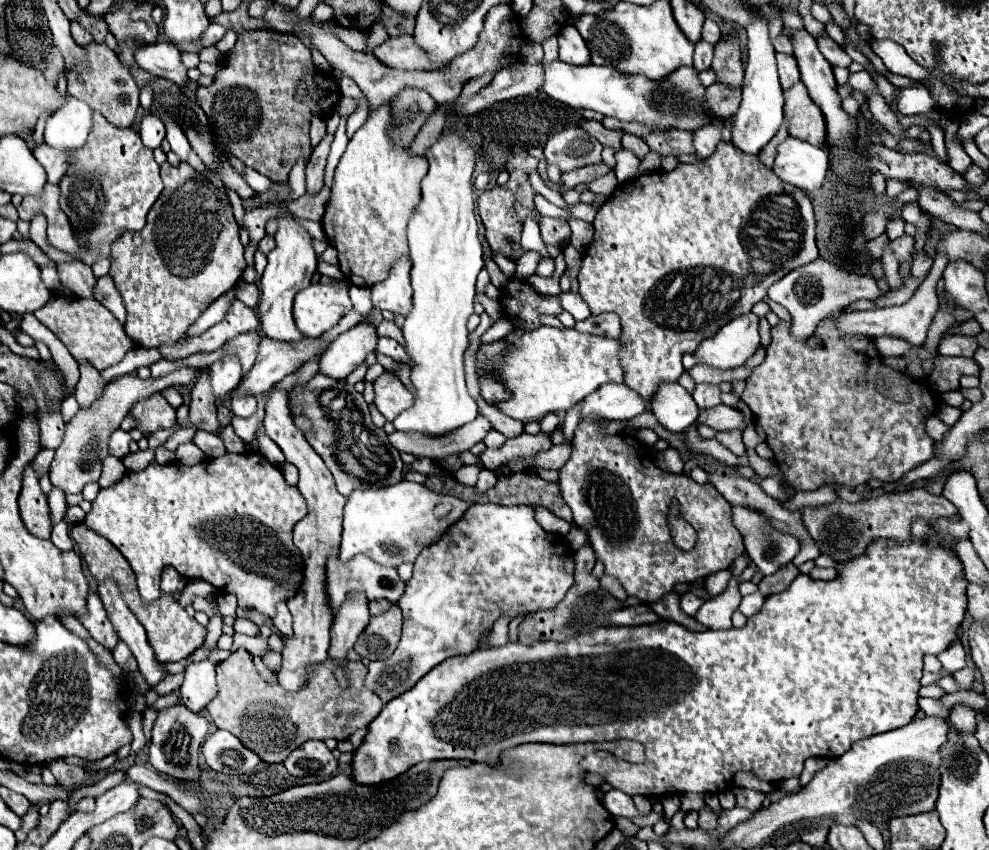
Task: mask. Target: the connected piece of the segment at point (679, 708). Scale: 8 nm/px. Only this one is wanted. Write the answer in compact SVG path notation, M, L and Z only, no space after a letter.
M937 518L929 522L933 532L931 538L911 538L911 540L873 540L865 550L865 556L853 558L843 564L843 572L837 574L833 580L813 580L805 574L799 574L785 592L773 594L765 598L761 610L747 620L743 628L729 628L729 630L705 630L705 632L691 632L677 622L663 620L659 624L647 626L613 626L613 628L599 628L589 636L577 636L569 642L537 642L531 646L523 646L519 642L507 642L501 648L477 648L467 656L455 656L441 662L433 672L425 674L405 696L391 700L383 706L381 714L369 724L367 736L363 744L353 750L351 760L351 778L357 784L383 784L391 778L397 778L413 764L421 760L439 760L439 758L457 758L457 760L471 760L471 762L487 762L491 766L499 764L499 754L503 748L511 748L525 742L553 742L553 744L569 744L569 742L605 742L627 738L645 744L647 762L643 764L629 764L625 760L615 758L609 752L595 752L583 760L583 768L587 772L599 772L613 788L635 796L649 796L659 798L665 794L685 794L685 792L701 792L701 794L719 794L725 792L727 786L733 784L737 772L751 772L759 780L765 782L781 782L793 776L799 776L803 770L803 762L811 756L821 758L837 758L845 754L853 742L889 732L909 724L915 714L919 712L919 678L921 678L921 662L925 654L939 656L945 648L949 648L961 636L961 622L967 610L967 578L963 572L961 560L953 552L953 544L969 536L969 526L961 518Z

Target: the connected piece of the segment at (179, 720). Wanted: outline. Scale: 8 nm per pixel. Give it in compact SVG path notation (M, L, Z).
M183 704L163 708L153 726L153 738L149 746L149 764L157 772L173 780L199 782L199 746L203 744L205 736L209 736L209 720L203 714L191 712Z

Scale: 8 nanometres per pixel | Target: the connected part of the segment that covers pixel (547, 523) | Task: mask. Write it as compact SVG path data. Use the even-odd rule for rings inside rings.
M535 508L535 519L544 530L553 532L553 534L565 536L565 534L569 532L569 528L571 528L569 522L557 518L555 514L551 514L551 512L545 508Z

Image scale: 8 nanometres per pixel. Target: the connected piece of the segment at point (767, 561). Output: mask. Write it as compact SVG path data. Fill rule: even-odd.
M735 506L733 522L745 540L745 550L749 558L765 576L777 572L783 564L791 562L799 552L799 544L797 540L793 540L793 536L777 532L755 510Z

